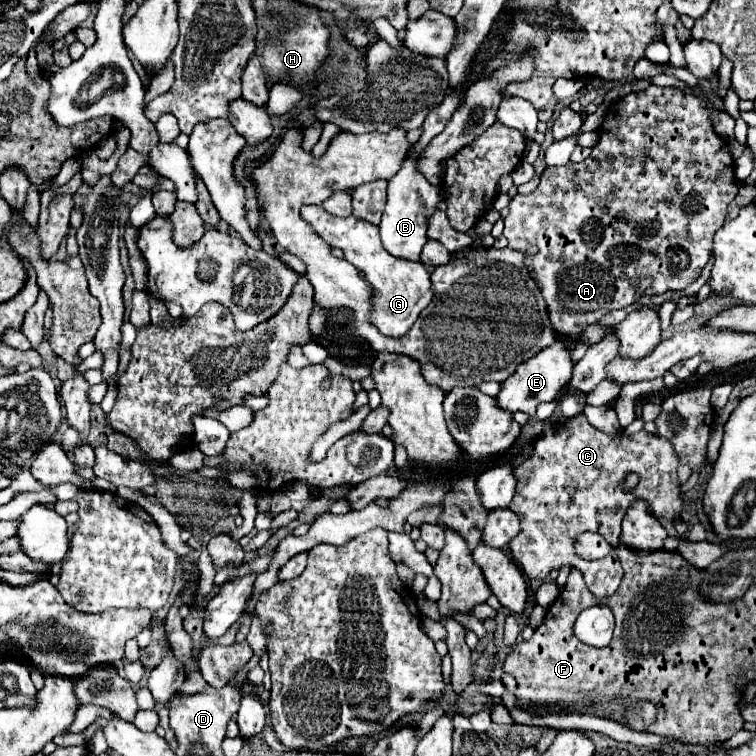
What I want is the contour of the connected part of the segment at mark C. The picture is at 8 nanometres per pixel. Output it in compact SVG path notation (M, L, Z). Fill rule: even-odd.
M576 415L572 419L562 419L558 421L560 427L554 429L554 423L546 419L544 429L540 439L534 445L532 455L518 467L514 467L516 475L516 493L510 503L510 511L514 511L520 519L520 533L508 543L510 557L516 561L516 565L522 569L522 573L528 579L544 581L546 575L556 569L556 567L572 567L578 569L584 579L588 589L596 597L610 597L616 587L622 581L622 565L614 555L608 555L606 559L600 561L584 561L574 555L574 537L584 533L584 531L594 531L600 533L614 549L618 549L618 535L620 535L620 523L632 505L632 501L642 499L648 503L648 511L656 515L658 519L668 519L676 521L682 513L682 493L680 493L680 481L676 475L678 469L678 459L674 453L674 447L668 439L660 435L646 433L644 429L634 435L606 435L606 433L592 427L586 419L586 415ZM626 473L638 473L640 483L632 491L624 491L622 481Z

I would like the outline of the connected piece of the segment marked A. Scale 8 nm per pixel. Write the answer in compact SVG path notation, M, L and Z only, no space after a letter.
M646 87L646 89L640 91L640 93L630 93L630 95L626 95L622 101L618 101L618 103L614 103L614 105L610 107L608 115L604 117L604 123L600 125L600 139L598 139L596 147L592 149L592 153L586 157L586 161L582 161L582 163L568 163L568 165L562 165L562 167L546 167L544 173L540 175L540 185L538 185L532 193L528 193L528 195L516 195L516 197L512 199L512 203L510 203L510 213L508 213L506 219L504 219L504 237L508 239L508 249L516 249L516 251L522 251L522 253L524 253L528 245L534 245L534 247L536 247L536 253L534 253L534 255L526 255L526 261L524 261L524 263L526 263L526 267L528 267L532 279L534 279L536 285L540 287L540 293L542 293L542 297L544 297L544 301L546 301L546 307L548 307L548 313L550 313L550 319L552 319L552 327L554 327L556 333L576 337L576 335L578 335L580 331L584 331L584 327L588 327L590 323L596 323L598 319L602 319L606 313L610 313L610 311L614 311L614 309L624 309L624 307L628 307L628 305L636 303L642 295L662 295L662 293L666 293L666 291L680 291L680 289L686 289L692 281L696 281L696 279L700 277L700 271L704 269L704 265L706 265L708 259L710 259L712 235L724 225L724 217L726 217L728 205L730 205L730 201L736 197L736 193L738 193L738 189L740 189L740 185L738 185L736 179L734 179L734 161L732 161L732 157L730 157L730 149L728 149L726 141L712 129L712 123L710 123L710 109L716 111L716 109L712 107L712 103L710 103L700 91L696 91L696 95L684 95L684 93L678 91L678 89Z

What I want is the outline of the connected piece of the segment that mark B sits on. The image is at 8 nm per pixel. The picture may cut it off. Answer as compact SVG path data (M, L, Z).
M414 157L404 159L404 167L388 181L388 203L382 215L380 223L380 237L384 243L384 249L392 253L394 257L418 261L420 251L424 247L426 239L426 223L428 217L436 211L436 205L442 197L442 189L430 185L418 171Z

